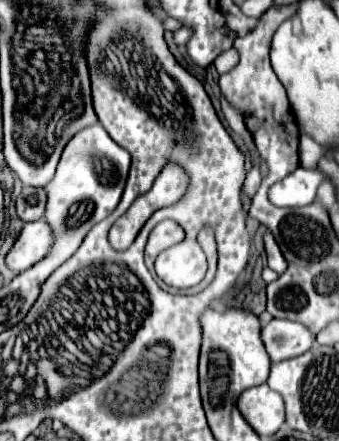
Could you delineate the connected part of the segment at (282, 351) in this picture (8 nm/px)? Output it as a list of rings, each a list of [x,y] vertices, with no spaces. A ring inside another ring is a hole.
[[[272,319],[268,325],[262,327],[262,343],[272,363],[280,363],[308,351],[314,339],[312,333],[300,323],[288,319]]]

